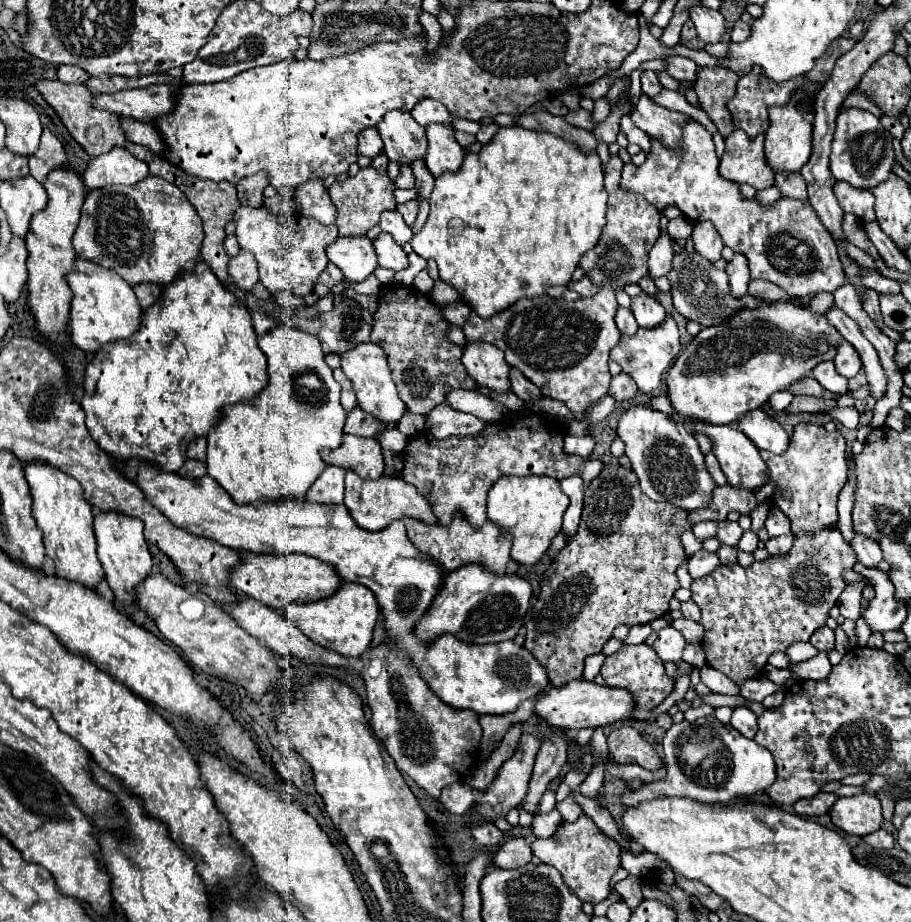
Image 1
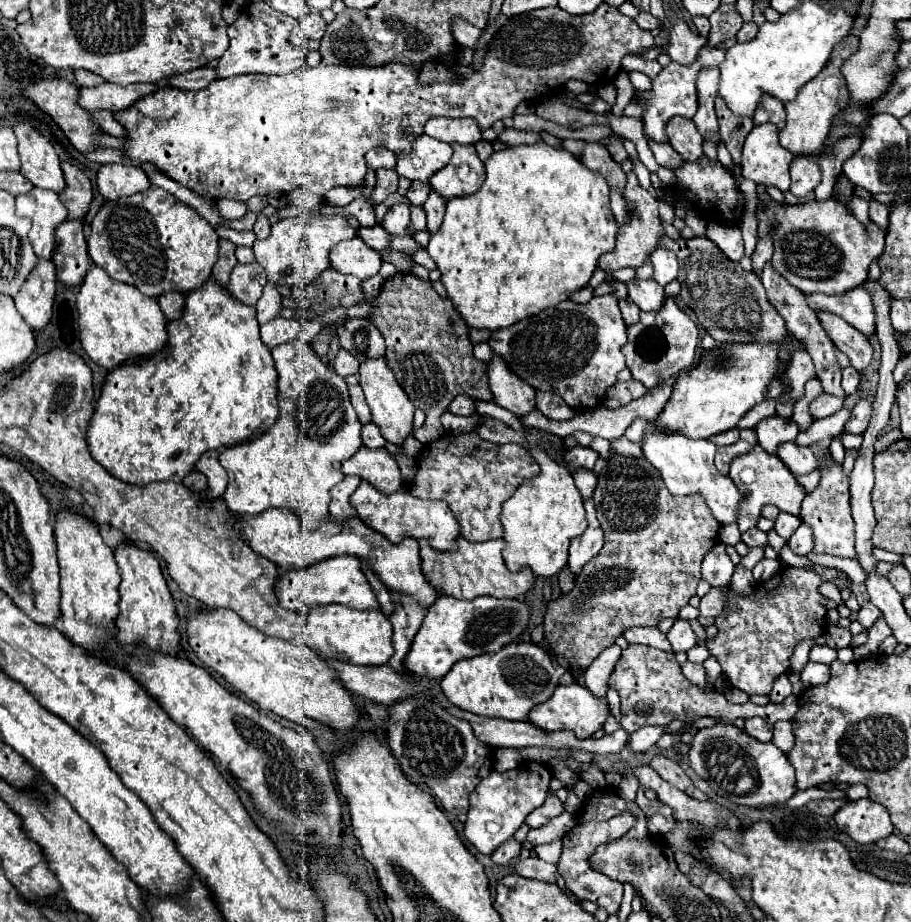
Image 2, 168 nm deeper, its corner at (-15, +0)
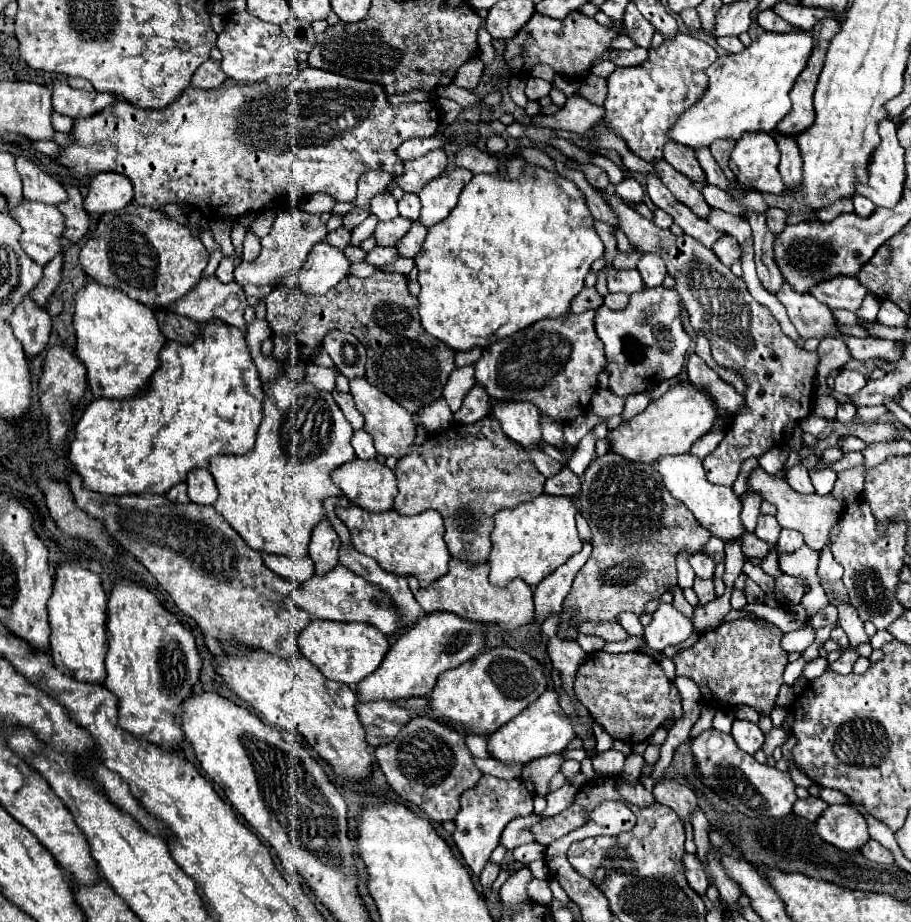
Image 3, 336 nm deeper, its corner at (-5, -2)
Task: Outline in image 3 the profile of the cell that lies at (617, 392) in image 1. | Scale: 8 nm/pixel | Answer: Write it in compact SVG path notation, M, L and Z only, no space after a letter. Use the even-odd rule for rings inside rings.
M597 390L591 398L591 412L597 416L617 416L623 412L625 396L617 396L611 390Z

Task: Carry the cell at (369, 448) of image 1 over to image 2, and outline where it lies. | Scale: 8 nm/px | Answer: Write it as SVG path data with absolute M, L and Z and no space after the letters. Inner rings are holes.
M359 448L359 454L351 456L345 462L337 462L339 470L349 476L359 476L361 480L367 480L375 490L387 494L393 494L403 488L399 464L395 458L385 450L371 450L371 448Z

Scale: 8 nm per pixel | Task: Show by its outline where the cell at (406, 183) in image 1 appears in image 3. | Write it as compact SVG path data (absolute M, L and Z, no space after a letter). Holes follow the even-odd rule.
M405 194L399 200L399 214L411 220L419 218L419 196L417 194Z

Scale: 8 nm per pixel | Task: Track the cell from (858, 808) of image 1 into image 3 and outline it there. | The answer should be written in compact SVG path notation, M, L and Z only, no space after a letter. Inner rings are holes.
M851 804L827 806L817 820L817 832L825 842L841 850L859 850L869 840L869 824L865 816Z

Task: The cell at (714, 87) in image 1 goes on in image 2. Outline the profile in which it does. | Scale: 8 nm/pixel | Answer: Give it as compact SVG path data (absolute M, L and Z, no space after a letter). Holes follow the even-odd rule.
M721 98L715 100L715 112L719 118L719 134L721 140L725 142L727 150L733 156L733 162L739 166L739 158L741 158L741 146L745 136L753 130L753 120L751 118L737 118L735 114L731 114L731 110L721 102Z

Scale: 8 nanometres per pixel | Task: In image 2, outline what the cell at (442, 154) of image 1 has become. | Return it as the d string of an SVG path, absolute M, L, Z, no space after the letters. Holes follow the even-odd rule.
M453 144L451 162L431 176L429 186L445 200L473 194L485 180L483 162L477 158L475 148L469 144Z

